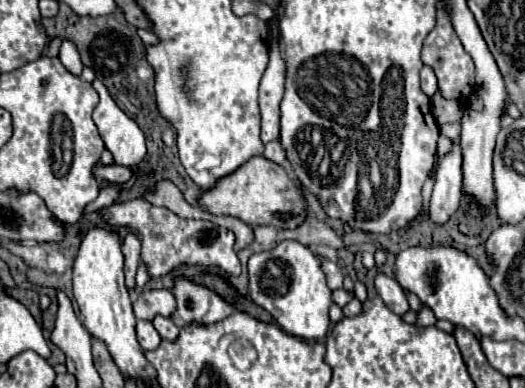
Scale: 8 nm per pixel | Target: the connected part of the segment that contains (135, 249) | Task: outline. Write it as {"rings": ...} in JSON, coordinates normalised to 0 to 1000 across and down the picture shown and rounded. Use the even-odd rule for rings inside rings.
{"rings":[[[246,595],[234,616],[234,657],[238,657],[238,729],[246,745],[257,740],[257,704],[269,668],[269,611],[257,595]]]}

